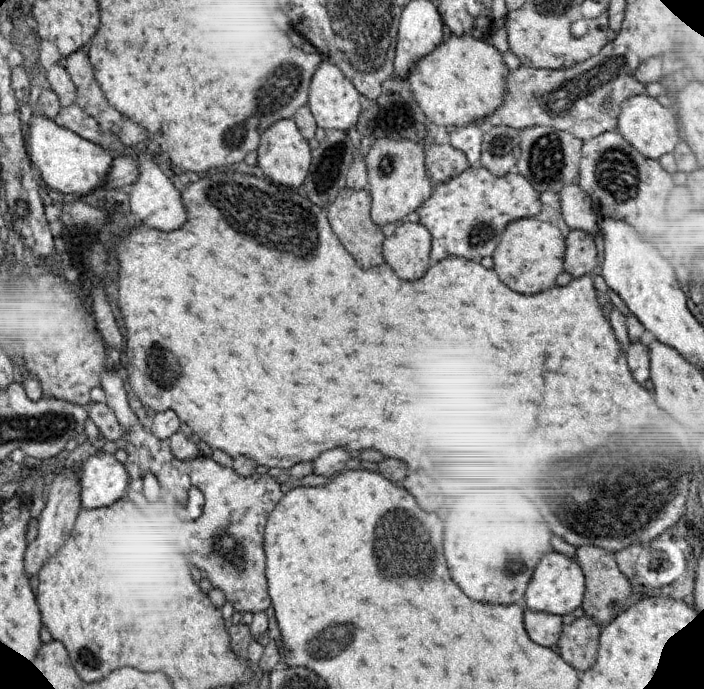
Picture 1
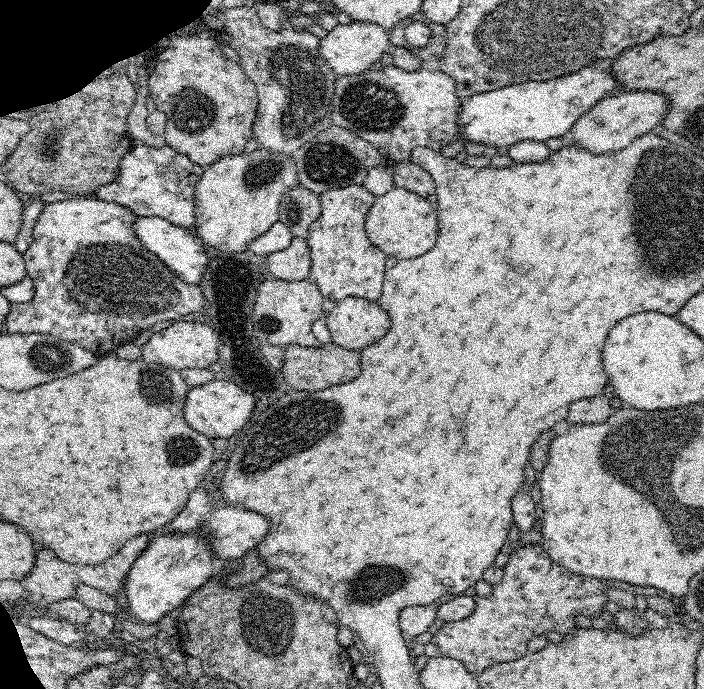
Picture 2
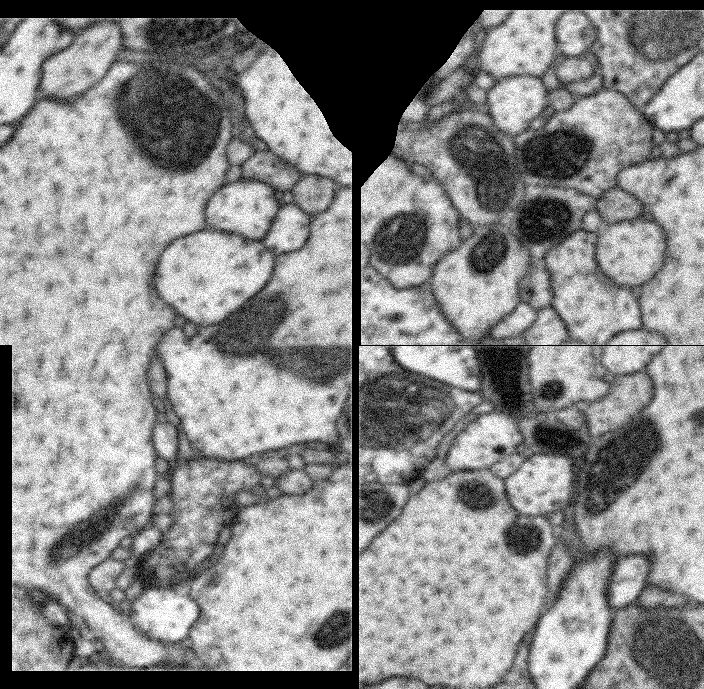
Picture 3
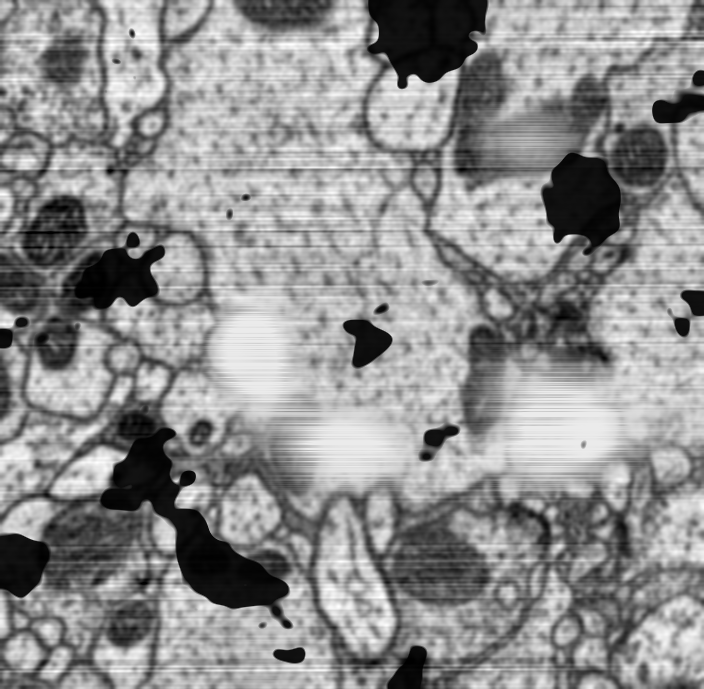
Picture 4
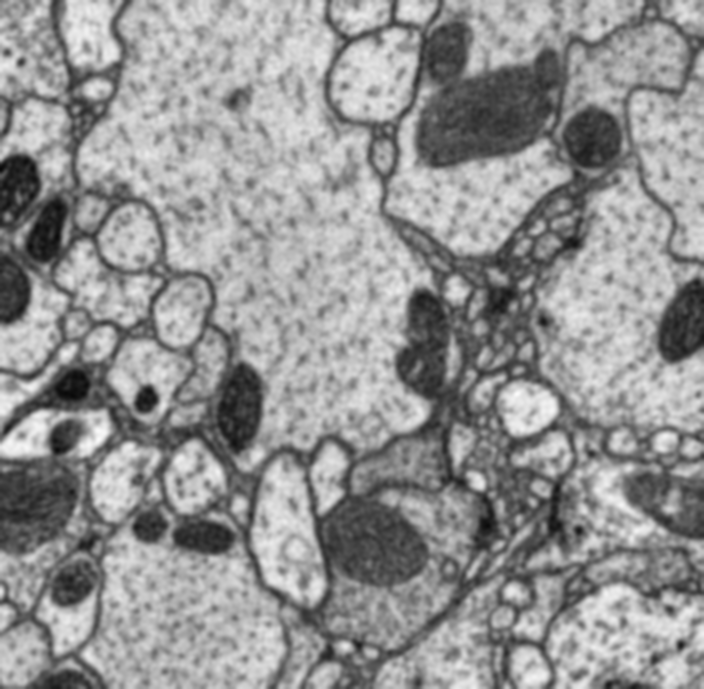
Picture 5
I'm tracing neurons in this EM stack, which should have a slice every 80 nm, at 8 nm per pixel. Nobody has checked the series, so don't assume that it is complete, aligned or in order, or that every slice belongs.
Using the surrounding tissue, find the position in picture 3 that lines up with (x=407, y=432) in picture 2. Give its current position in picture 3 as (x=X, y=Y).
(x=22, y=409)

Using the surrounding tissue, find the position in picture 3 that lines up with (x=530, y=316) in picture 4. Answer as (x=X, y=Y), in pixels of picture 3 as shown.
(x=186, y=478)

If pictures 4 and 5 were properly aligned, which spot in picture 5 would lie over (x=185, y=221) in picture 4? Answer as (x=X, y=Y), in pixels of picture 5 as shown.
(x=142, y=188)

